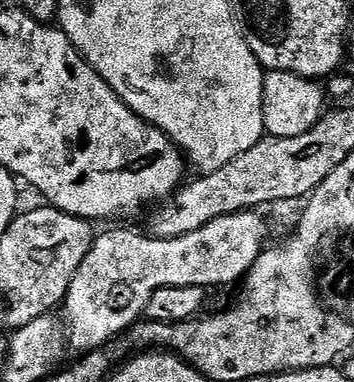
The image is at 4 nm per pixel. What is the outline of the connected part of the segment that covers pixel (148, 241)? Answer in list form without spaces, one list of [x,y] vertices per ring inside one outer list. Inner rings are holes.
[[[256,210],[235,212],[229,216],[214,218],[214,222],[190,234],[182,234],[169,240],[162,240],[151,234],[143,236],[132,228],[116,228],[120,226],[109,227],[112,228],[109,232],[101,231],[74,274],[69,292],[62,303],[62,316],[66,321],[71,351],[76,351],[76,354],[95,352],[97,348],[105,347],[113,340],[123,337],[147,313],[150,298],[154,298],[154,290],[162,290],[162,286],[198,286],[213,290],[212,288],[224,288],[227,284],[239,285],[269,243],[268,224],[260,215]]]

